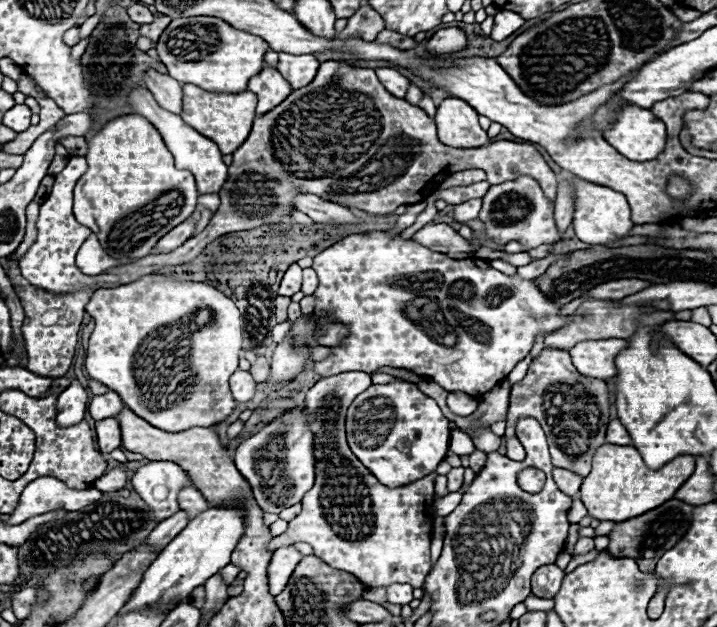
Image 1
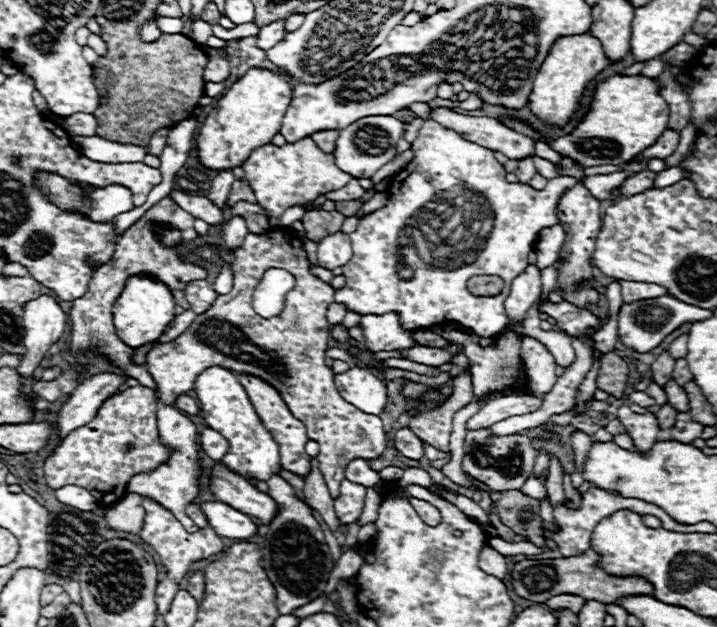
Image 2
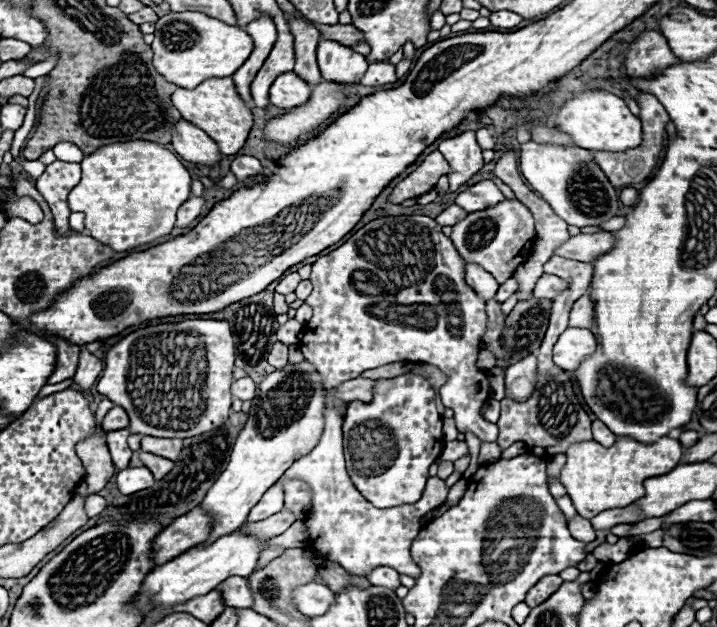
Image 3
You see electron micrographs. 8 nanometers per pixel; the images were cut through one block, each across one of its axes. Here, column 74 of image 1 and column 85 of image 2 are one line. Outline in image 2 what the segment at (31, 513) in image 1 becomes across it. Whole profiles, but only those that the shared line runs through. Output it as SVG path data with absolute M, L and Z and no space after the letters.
M68 484L64 488L58 488L56 490L56 498L62 504L74 506L78 510L94 510L94 508L98 508L98 504L94 502L94 496L88 490L80 488L80 486L74 486L74 484Z

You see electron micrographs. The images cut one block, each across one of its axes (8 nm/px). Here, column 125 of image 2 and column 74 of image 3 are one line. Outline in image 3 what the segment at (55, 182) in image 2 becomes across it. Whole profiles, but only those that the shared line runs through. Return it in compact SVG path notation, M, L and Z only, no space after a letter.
M148 140L116 142L82 160L82 180L70 190L68 206L72 212L86 214L88 236L122 252L172 232L176 210L190 198L190 182L184 164L162 144Z

